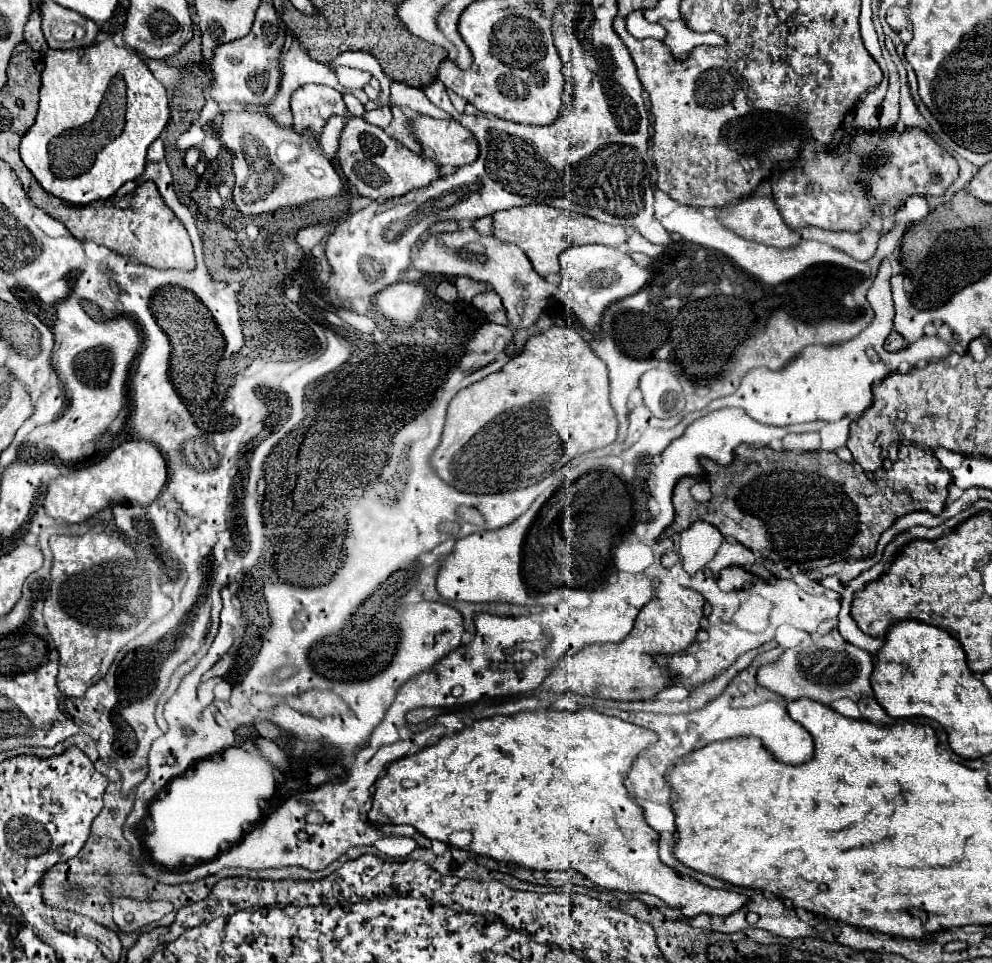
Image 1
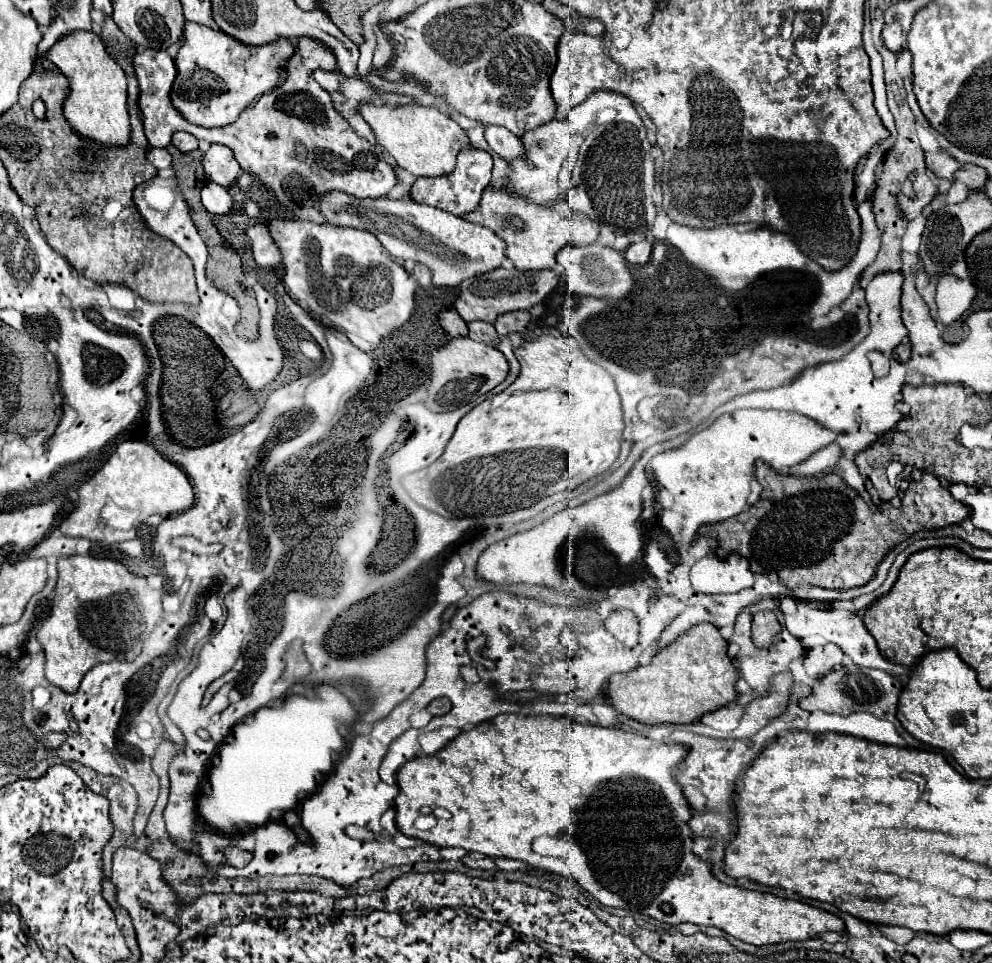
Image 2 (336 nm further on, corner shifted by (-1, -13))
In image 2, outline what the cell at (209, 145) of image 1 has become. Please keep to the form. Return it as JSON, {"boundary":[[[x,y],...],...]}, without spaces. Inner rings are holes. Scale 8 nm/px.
{"boundary":[[[212,143],[208,151],[202,155],[202,167],[208,179],[222,187],[232,185],[242,175],[240,165],[234,159],[234,153],[226,145],[218,143]]]}

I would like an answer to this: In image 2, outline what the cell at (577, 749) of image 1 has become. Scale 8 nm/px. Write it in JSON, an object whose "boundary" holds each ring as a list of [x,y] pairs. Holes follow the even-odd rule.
{"boundary":[[[520,713],[498,717],[500,719],[480,723],[470,731],[462,731],[436,755],[416,757],[400,767],[396,825],[404,835],[426,841],[436,847],[464,847],[466,851],[478,851],[486,857],[520,859],[536,869],[560,873],[568,879],[578,881],[582,889],[586,889],[596,901],[600,901],[606,907],[624,907],[636,913],[642,911],[644,915],[650,915],[652,919],[670,925],[714,925],[726,931],[728,935],[752,943],[756,947],[816,939],[826,931],[834,931],[840,935],[844,933],[844,921],[824,909],[812,907],[802,901],[782,899],[772,893],[760,893],[722,883],[718,877],[714,877],[712,863],[692,853],[694,839],[692,829],[688,825],[692,809],[686,803],[682,785],[674,779],[678,765],[688,755],[688,749],[684,745],[654,743],[652,739],[642,735],[602,725],[578,723],[570,717]],[[592,795],[594,809],[582,809],[586,807]],[[424,805],[430,807],[428,813],[440,819],[432,831],[418,831],[414,827],[418,809],[420,815],[427,815]],[[580,827],[580,839],[584,849],[578,849],[578,853],[570,853],[570,857],[542,857],[530,849],[532,841],[538,835],[558,837],[560,831],[574,833]]]}

